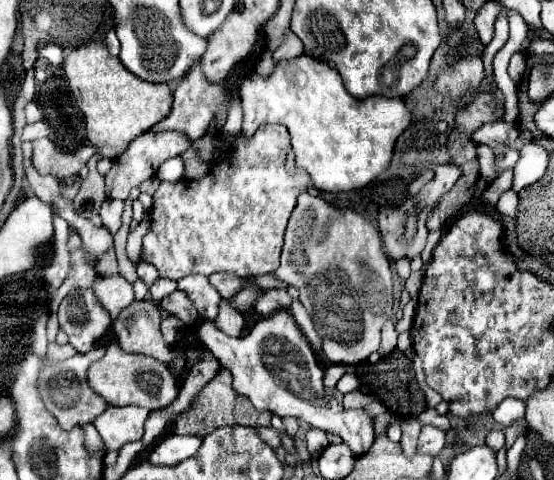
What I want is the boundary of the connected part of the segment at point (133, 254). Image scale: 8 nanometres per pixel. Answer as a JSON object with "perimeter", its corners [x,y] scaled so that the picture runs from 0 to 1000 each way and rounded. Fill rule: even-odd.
{"perimeter":[[[265,448],[251,465],[251,473],[240,485],[233,485],[233,498],[229,498],[229,531],[233,531],[233,540],[240,548],[247,548],[247,540],[251,540],[251,527],[255,527],[255,494],[262,490],[262,477],[265,477]]]}

